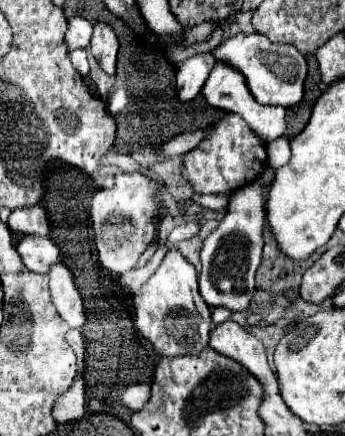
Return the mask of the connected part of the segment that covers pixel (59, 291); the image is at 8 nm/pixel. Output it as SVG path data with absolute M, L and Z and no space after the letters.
M53 263L49 277L51 277L51 299L61 319L69 327L83 327L85 323L83 299L75 287L71 271L63 263Z

